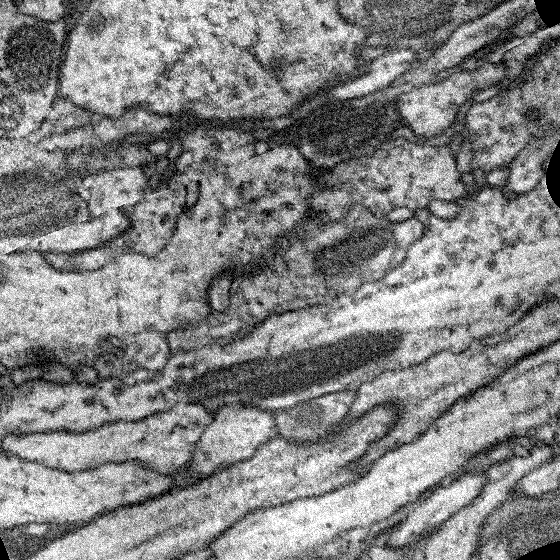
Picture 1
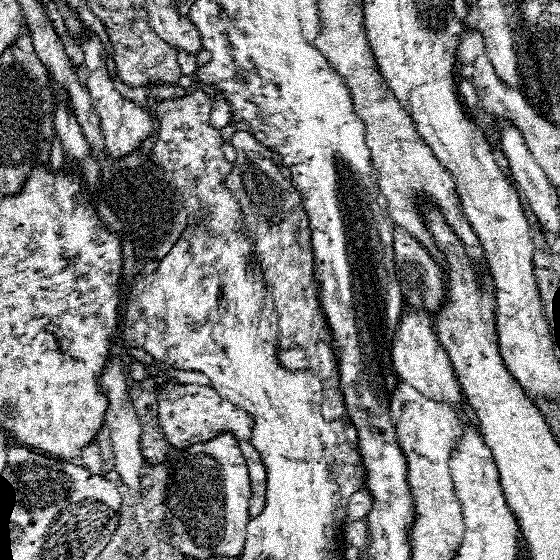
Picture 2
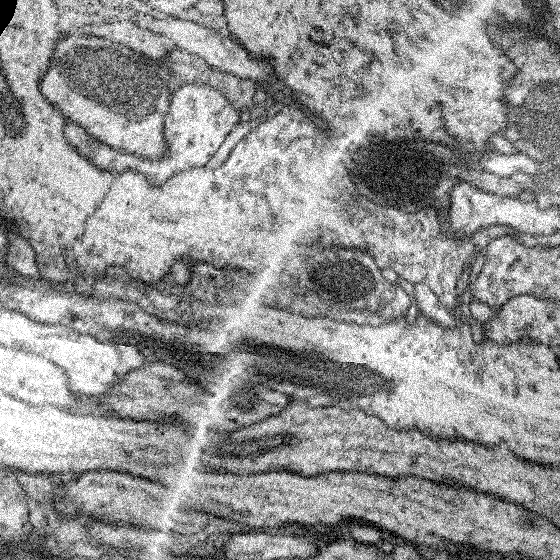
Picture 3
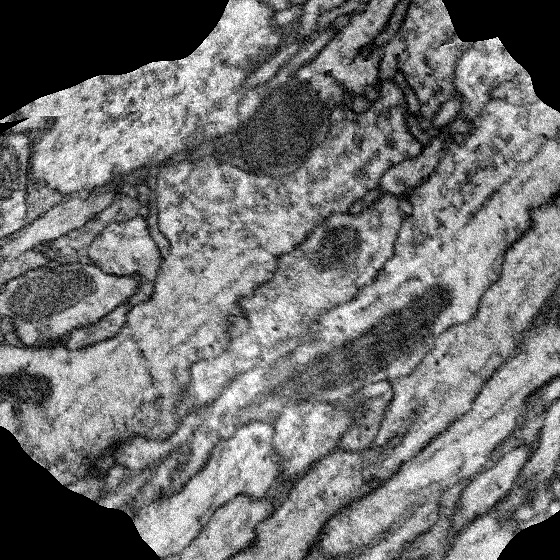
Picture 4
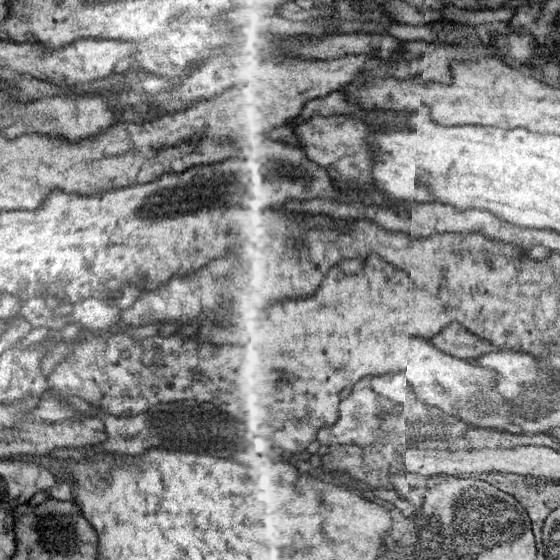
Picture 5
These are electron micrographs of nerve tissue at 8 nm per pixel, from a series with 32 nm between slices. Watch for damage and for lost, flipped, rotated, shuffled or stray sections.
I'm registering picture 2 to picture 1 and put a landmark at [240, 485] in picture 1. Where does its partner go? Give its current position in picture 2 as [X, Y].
[474, 366]

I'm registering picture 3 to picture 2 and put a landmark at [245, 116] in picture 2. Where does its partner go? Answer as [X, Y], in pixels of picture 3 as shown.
[420, 324]

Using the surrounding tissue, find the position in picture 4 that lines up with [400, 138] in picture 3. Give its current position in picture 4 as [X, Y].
[252, 103]

